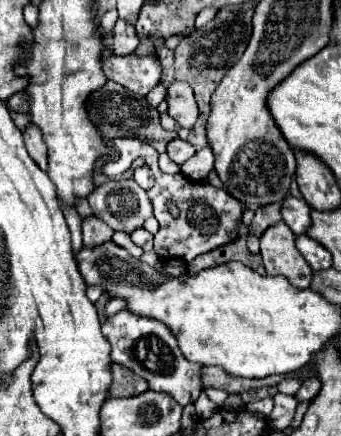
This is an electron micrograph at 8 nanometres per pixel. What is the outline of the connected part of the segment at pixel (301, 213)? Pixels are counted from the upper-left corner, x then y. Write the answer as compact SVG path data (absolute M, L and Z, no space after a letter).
M286 196L282 200L280 214L282 214L282 220L290 226L290 230L294 234L304 234L306 232L306 228L310 224L310 206L302 198Z

